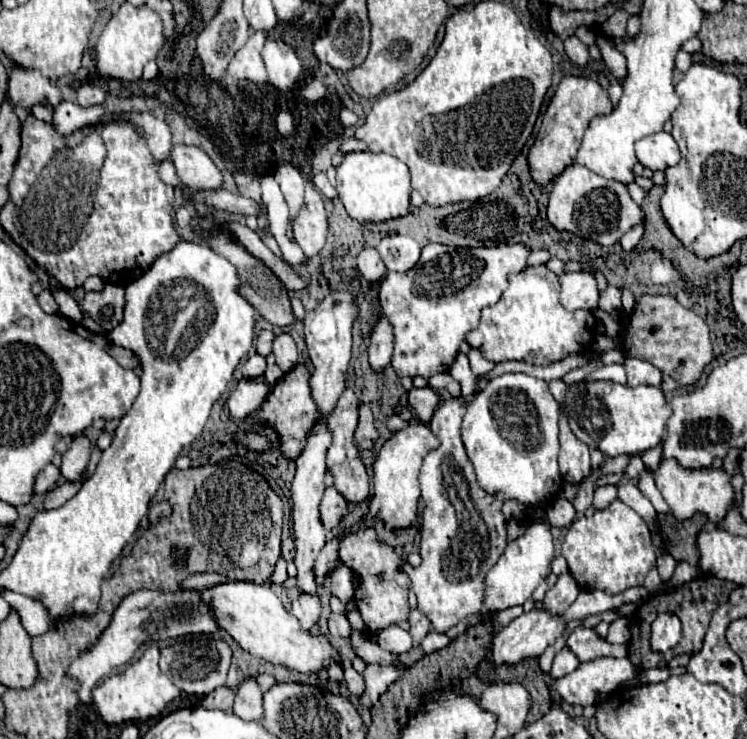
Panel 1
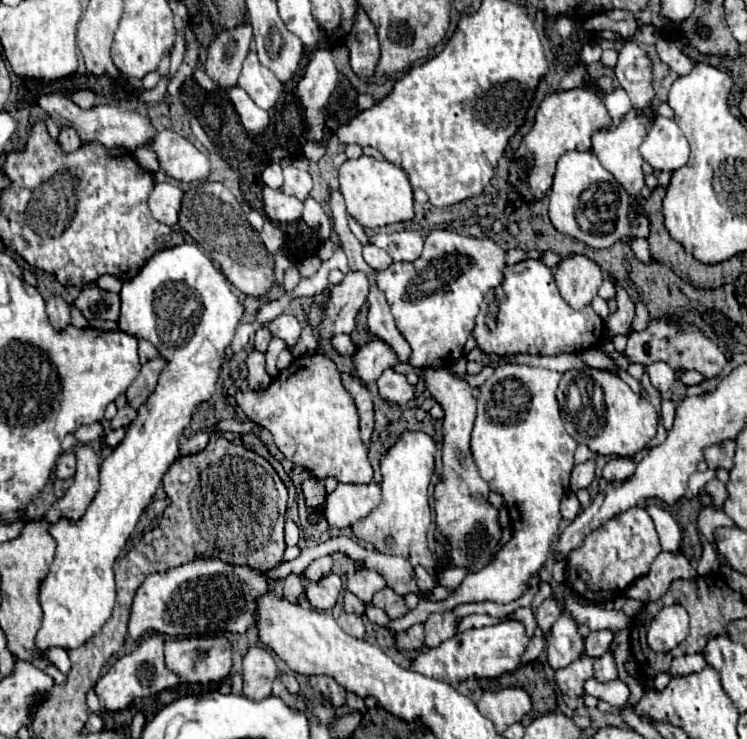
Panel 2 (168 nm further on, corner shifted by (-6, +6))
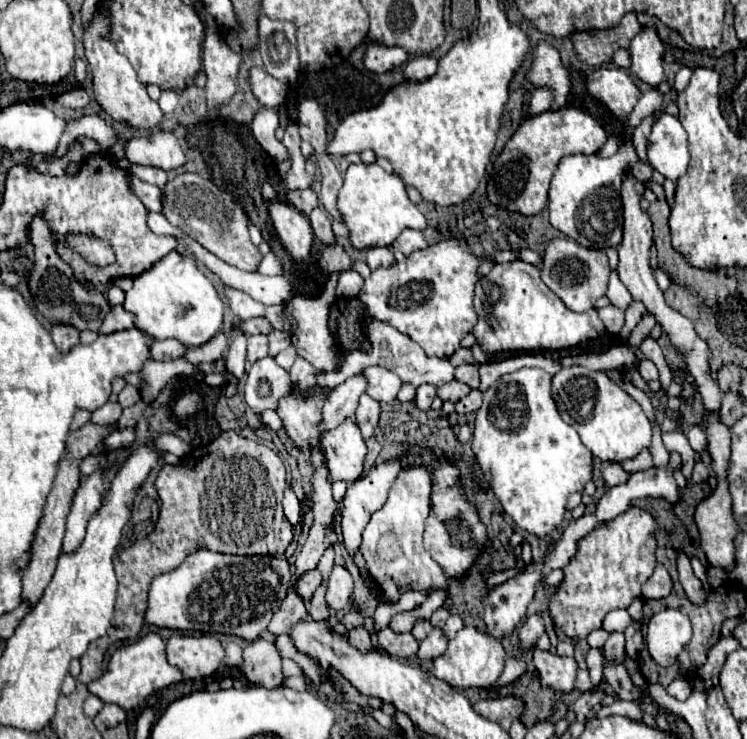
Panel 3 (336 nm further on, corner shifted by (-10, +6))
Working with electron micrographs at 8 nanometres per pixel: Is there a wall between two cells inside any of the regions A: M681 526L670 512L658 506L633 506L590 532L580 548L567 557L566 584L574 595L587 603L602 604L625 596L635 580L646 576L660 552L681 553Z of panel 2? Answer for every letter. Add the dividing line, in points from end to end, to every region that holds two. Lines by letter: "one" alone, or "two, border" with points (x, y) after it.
A: two, border (644, 506), (645, 511), (651, 517), (660, 547), (663, 550)

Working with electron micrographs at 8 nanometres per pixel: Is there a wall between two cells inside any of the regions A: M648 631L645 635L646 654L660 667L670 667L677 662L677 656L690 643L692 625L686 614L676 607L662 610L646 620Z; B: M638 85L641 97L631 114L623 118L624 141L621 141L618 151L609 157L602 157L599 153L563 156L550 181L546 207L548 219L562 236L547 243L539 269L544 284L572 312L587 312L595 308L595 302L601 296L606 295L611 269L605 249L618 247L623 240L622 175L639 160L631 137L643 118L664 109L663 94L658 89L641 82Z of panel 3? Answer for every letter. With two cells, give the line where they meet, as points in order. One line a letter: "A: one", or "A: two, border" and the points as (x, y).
A: one
B: two, border (562, 236), (574, 239), (586, 247), (594, 247), (604, 251)

